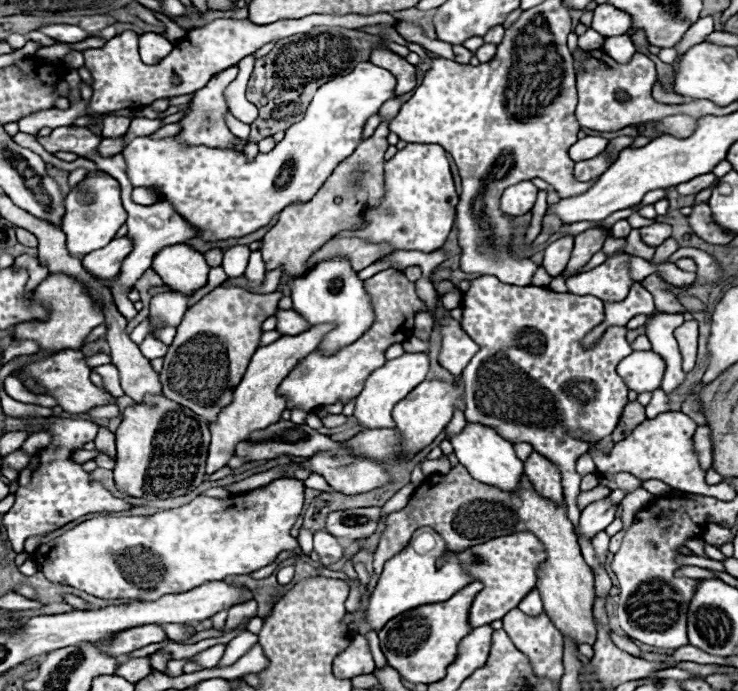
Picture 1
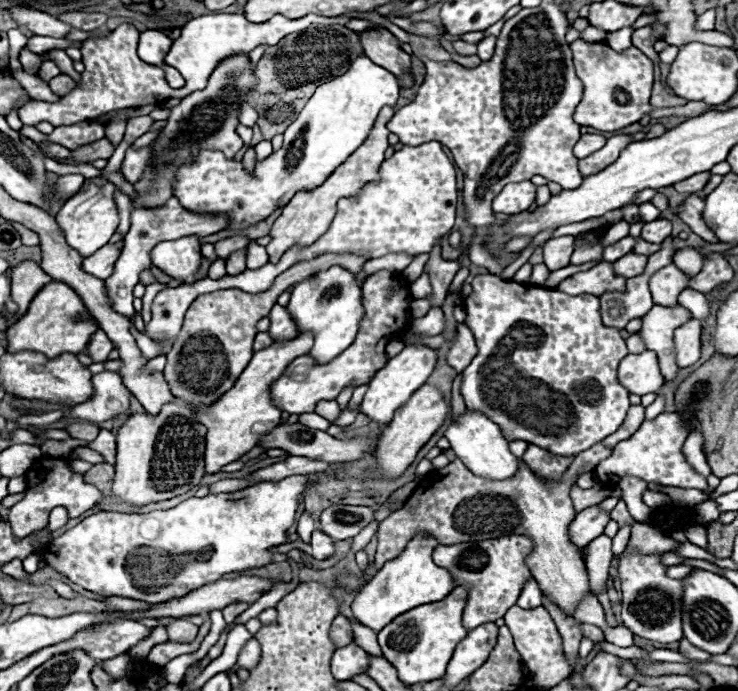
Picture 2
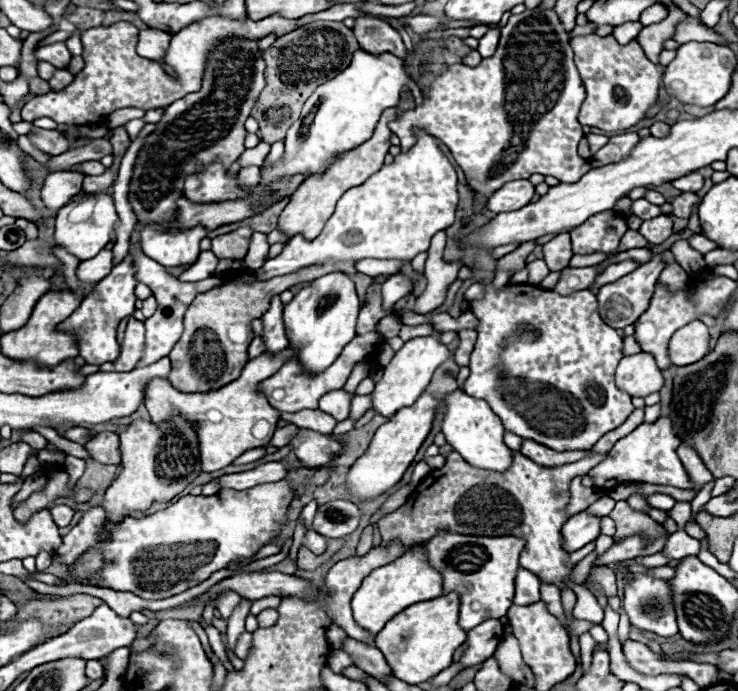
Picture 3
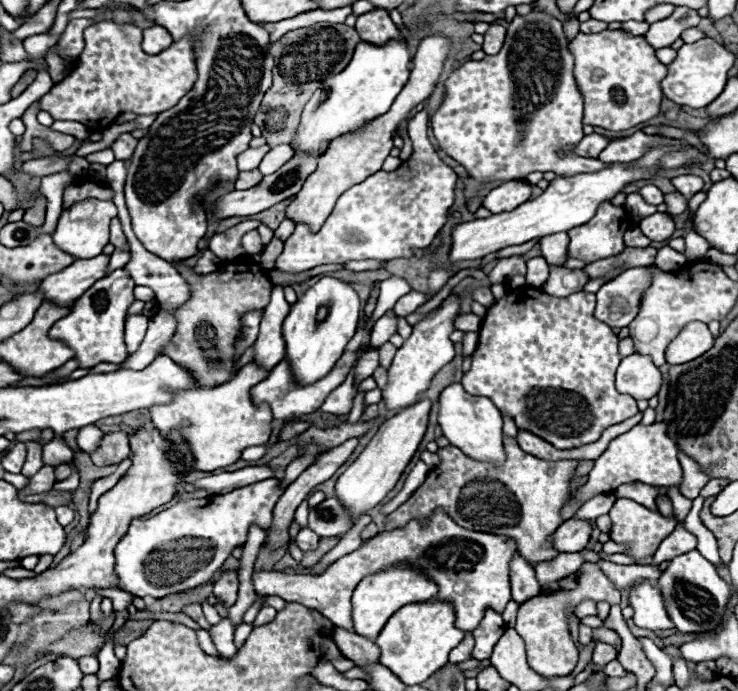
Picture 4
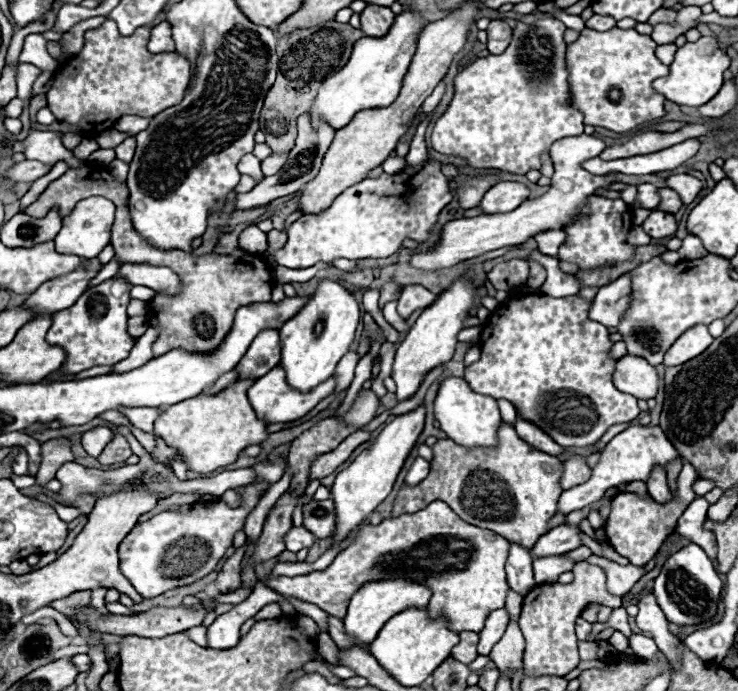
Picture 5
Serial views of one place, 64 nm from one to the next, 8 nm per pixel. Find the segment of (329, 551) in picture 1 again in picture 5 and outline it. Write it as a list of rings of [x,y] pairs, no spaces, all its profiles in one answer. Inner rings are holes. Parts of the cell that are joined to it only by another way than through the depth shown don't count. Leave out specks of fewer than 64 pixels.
[[[292,528],[286,534],[286,550],[290,552],[298,552],[302,548],[310,548],[314,544],[314,534],[308,532],[306,528]]]

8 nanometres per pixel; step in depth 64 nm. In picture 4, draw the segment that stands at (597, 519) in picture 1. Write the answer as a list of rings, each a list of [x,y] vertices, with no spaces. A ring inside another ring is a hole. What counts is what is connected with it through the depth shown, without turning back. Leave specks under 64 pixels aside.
[[[570,518],[552,536],[552,544],[558,552],[580,552],[586,548],[592,536],[592,520]]]

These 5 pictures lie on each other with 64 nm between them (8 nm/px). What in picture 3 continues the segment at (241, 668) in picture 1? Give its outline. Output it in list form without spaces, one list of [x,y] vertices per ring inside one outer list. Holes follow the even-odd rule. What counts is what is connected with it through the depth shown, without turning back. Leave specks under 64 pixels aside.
[[[244,632],[244,634],[240,636],[238,644],[236,644],[236,656],[238,656],[240,660],[246,660],[248,654],[250,654],[250,650],[252,650],[252,634],[250,634],[250,632]]]

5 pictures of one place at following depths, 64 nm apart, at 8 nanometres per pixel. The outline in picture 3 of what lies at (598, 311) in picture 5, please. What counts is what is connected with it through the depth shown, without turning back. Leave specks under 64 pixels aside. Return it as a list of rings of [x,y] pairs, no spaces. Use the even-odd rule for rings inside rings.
[[[654,254],[650,258],[650,262],[642,264],[640,266],[640,278],[642,280],[636,280],[636,270],[612,284],[606,284],[598,290],[598,310],[600,310],[600,316],[602,320],[612,326],[612,328],[624,328],[628,324],[634,324],[636,318],[640,318],[640,314],[644,314],[644,310],[648,308],[648,302],[652,300],[652,290],[654,290],[654,284],[656,284],[656,278],[660,276],[660,272],[664,270],[666,262],[662,260],[660,254]]]

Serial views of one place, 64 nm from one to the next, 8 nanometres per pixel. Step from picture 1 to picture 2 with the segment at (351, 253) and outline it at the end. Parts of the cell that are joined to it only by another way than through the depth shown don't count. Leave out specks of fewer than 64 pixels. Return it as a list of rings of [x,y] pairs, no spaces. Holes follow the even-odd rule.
[[[320,254],[320,258],[312,258],[312,262],[298,262],[296,266],[292,266],[292,270],[280,274],[274,280],[272,288],[264,294],[250,294],[238,288],[228,288],[196,298],[186,312],[182,324],[184,328],[180,330],[172,350],[166,354],[168,362],[164,368],[164,378],[172,396],[190,406],[210,406],[212,402],[222,398],[222,394],[226,394],[230,386],[240,378],[244,366],[248,366],[248,360],[254,354],[252,344],[258,334],[256,322],[270,314],[282,292],[286,292],[292,284],[312,278],[320,270],[326,270],[334,264],[340,264],[346,270],[358,274],[368,260],[368,256],[358,254]]]

